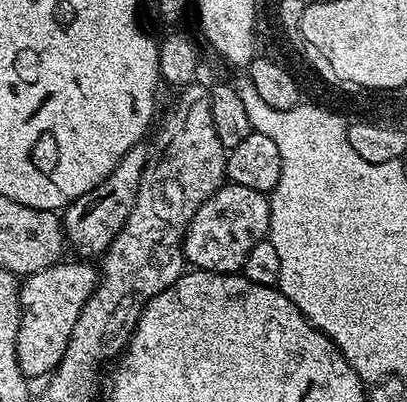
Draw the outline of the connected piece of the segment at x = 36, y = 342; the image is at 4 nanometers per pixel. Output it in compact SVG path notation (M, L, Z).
M63 259L52 267L29 274L21 282L18 294L20 295L20 304L22 304L22 318L16 335L16 359L20 363L20 371L28 379L42 376L45 378L54 372L60 359L64 359L68 339L72 339L72 327L76 327L76 319L80 319L80 311L84 311L84 303L88 303L92 291L98 285L99 270L95 266L93 269L90 266L93 264L87 263L85 260L73 260Z

